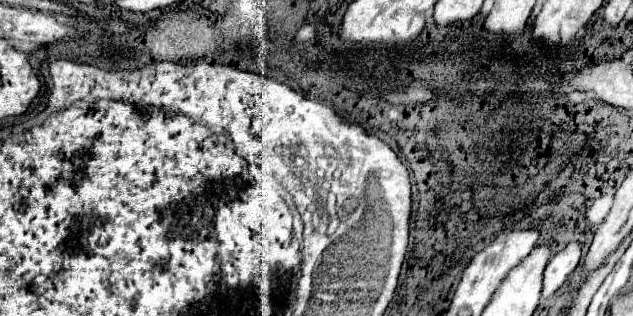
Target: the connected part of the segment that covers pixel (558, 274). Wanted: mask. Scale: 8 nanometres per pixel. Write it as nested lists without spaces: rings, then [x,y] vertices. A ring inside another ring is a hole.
[[[570,242],[562,252],[554,254],[546,266],[544,272],[544,288],[542,288],[542,298],[550,298],[564,282],[566,278],[576,270],[580,264],[582,256],[582,246],[576,242]]]

